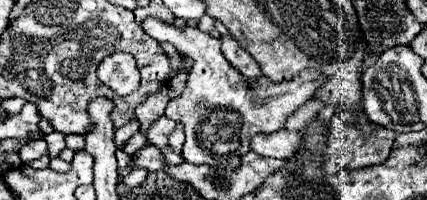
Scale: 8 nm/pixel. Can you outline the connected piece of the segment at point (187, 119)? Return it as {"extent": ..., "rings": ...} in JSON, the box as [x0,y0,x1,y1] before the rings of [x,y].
{"extent":[142,19,324,169],"rings":[[[158,19],[144,21],[142,29],[158,43],[170,41],[180,53],[194,61],[186,81],[186,89],[166,107],[166,115],[184,125],[186,141],[182,147],[182,155],[188,163],[236,169],[236,165],[240,165],[240,157],[250,151],[250,141],[256,133],[268,135],[280,131],[286,117],[302,103],[306,103],[324,83],[324,77],[318,71],[304,71],[292,81],[272,83],[268,77],[262,77],[252,87],[248,87],[244,77],[224,59],[220,51],[220,39],[202,33],[198,27],[178,29]]]}

